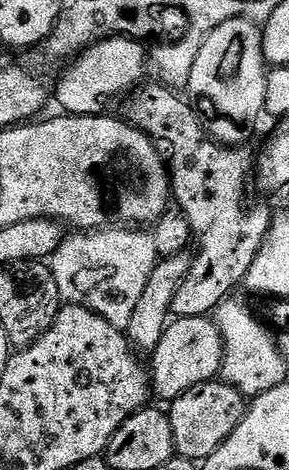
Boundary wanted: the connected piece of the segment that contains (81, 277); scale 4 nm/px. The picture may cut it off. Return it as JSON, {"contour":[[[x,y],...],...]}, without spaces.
{"contour":[[[104,228],[102,230],[93,230],[90,232],[75,232],[64,237],[63,243],[57,248],[57,252],[52,254],[49,259],[49,265],[53,276],[57,280],[57,288],[59,289],[60,299],[64,303],[73,306],[84,306],[93,312],[97,312],[97,316],[101,316],[105,320],[109,320],[109,324],[125,328],[129,324],[129,320],[133,320],[133,308],[137,308],[137,300],[141,300],[141,292],[145,292],[145,284],[149,284],[149,276],[153,272],[156,262],[160,261],[159,253],[155,247],[155,239],[150,233],[142,234],[139,228]]]}

